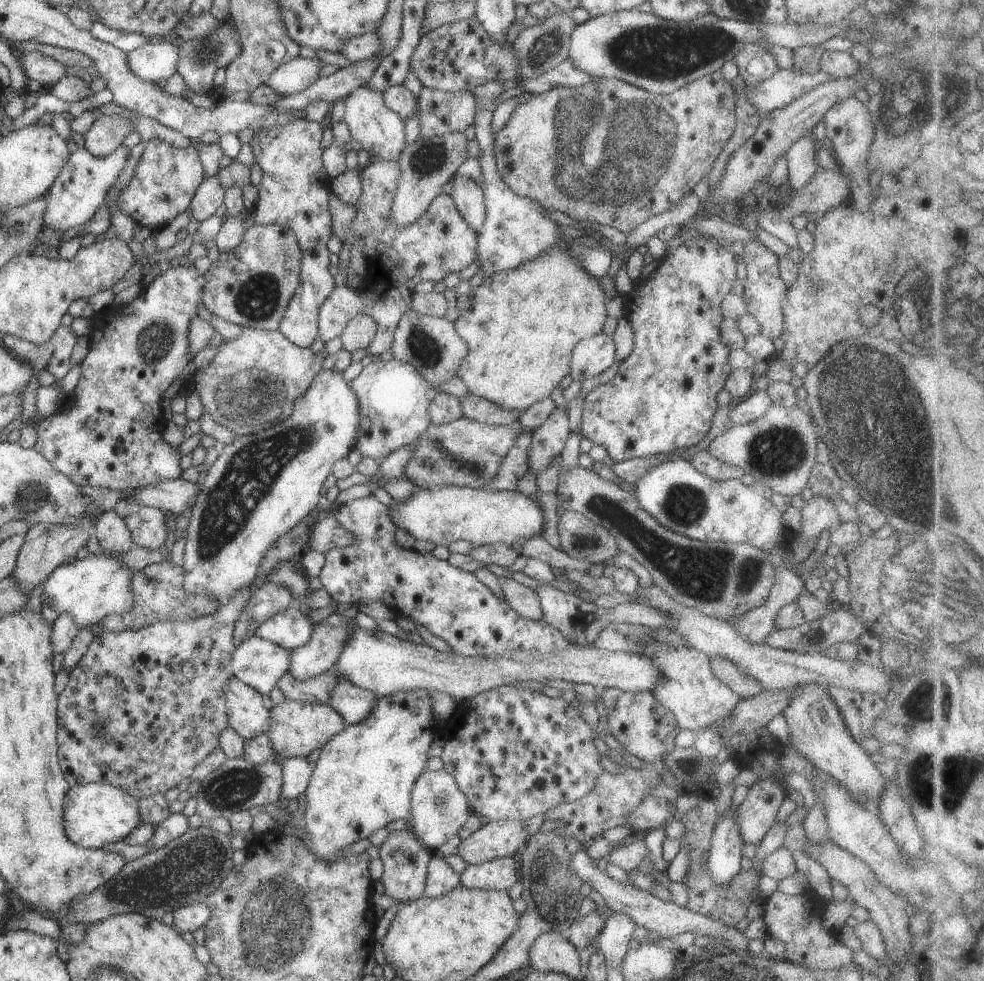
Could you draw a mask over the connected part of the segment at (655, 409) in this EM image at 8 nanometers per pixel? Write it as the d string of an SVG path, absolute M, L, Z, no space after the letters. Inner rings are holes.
M699 235L684 240L678 248L674 248L669 254L664 253L664 258L657 267L648 278L640 278L635 281L632 292L623 296L624 317L630 320L630 326L634 330L634 346L632 346L631 355L622 360L622 364L612 380L597 386L584 398L582 436L589 439L593 445L603 446L608 451L608 456L615 463L629 459L652 457L662 453L670 454L676 452L676 450L697 445L709 433L714 414L719 408L716 401L718 393L725 389L726 380L734 370L728 363L730 349L726 348L721 342L720 332L723 321L721 303L731 292L734 283L737 282L737 257L728 248L720 245L718 240L711 239L706 235Z

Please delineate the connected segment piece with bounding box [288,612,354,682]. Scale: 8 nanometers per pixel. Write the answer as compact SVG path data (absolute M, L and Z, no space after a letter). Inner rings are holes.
M330 614L324 622L313 626L313 634L304 646L295 649L290 654L288 674L296 680L304 682L326 671L332 671L334 662L338 660L350 632L352 624L342 614Z

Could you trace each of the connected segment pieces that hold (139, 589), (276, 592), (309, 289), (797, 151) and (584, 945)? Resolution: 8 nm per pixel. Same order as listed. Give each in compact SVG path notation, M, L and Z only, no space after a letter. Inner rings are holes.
M171 561L153 563L138 572L133 572L132 580L130 580L130 590L134 602L132 610L128 610L124 614L108 614L97 630L101 632L138 631L159 621L185 622L216 612L220 606L214 598L208 598L204 594L200 594L200 596L186 594L186 590L183 588L184 574L183 567L172 564Z
M265 582L248 598L248 604L244 610L240 610L240 616L236 618L232 640L237 647L244 640L255 636L256 630L262 623L272 618L274 614L288 610L294 604L292 594L288 588L276 586Z
M298 118L288 122L286 126L276 126L276 128L262 128L255 133L249 143L254 149L255 163L262 170L262 182L258 185L258 201L254 205L254 225L270 225L279 223L288 226L296 234L298 244L302 251L300 260L300 285L296 288L284 317L280 320L278 330L288 338L292 344L300 348L309 348L318 339L318 318L319 307L324 300L327 300L335 288L335 280L330 273L330 252L327 242L333 234L329 200L331 194L331 178L323 168L323 151L320 142L323 135L323 128L320 123L308 121L305 118Z
M799 139L786 150L789 172L787 190L790 193L800 192L808 182L812 182L814 174L820 172L817 162L814 161L818 150L818 144L807 142L806 139Z
M599 910L581 916L567 929L566 935L569 942L578 950L583 951L597 943L600 932L604 930L606 916Z

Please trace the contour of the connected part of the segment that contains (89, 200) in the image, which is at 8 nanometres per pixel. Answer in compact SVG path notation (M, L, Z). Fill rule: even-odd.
M120 144L108 156L92 156L85 148L80 148L70 155L64 169L58 174L56 180L46 195L46 212L42 216L42 229L54 228L56 232L66 232L70 228L80 227L94 216L94 212L105 204L107 191L113 186L126 166L131 149Z

